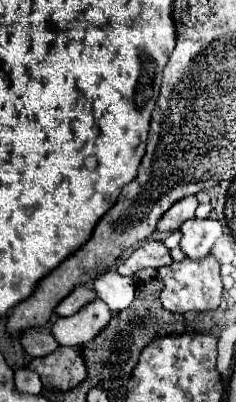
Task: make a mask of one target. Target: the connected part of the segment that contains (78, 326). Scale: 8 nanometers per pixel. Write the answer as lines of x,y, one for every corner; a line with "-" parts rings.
97,300
73,316
57,318
53,324
53,336
61,346
81,346
93,340
109,324
111,318
113,314
105,302

